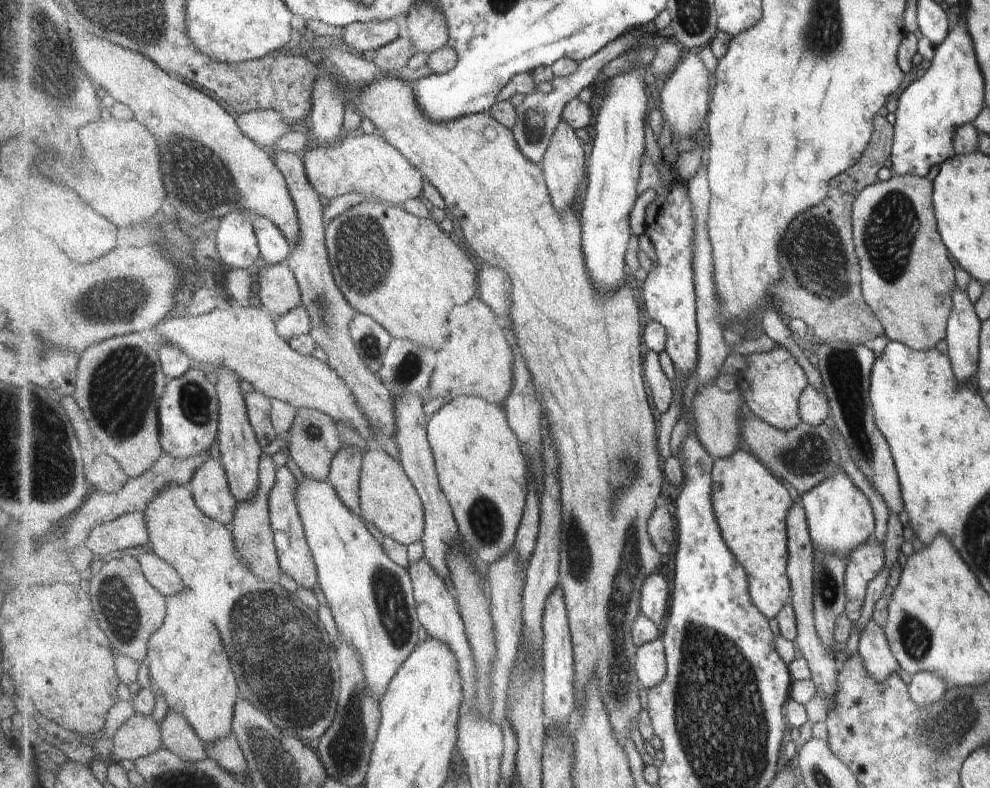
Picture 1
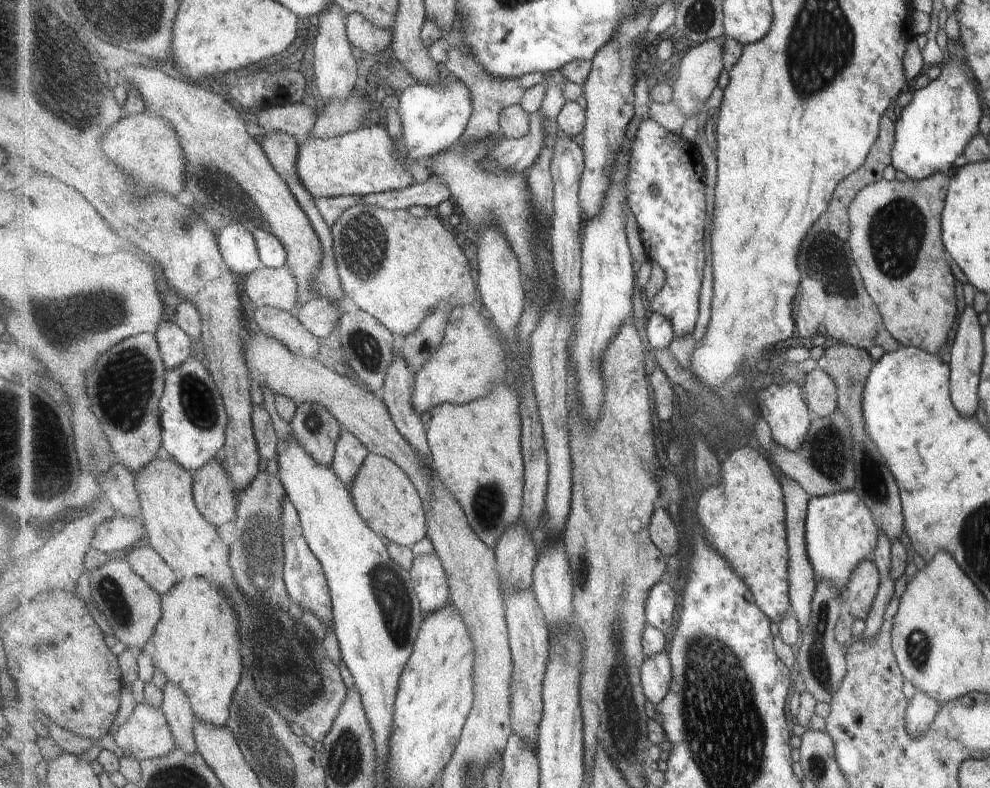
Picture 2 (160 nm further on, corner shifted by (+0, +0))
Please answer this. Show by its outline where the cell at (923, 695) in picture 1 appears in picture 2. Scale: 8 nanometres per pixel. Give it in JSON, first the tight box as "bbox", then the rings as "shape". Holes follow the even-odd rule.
{"bbox":[905,689,938,737],"shape":[[[915,689],[913,696],[906,701],[905,728],[910,737],[918,737],[927,728],[937,711],[938,702],[929,697],[922,690]]]}

